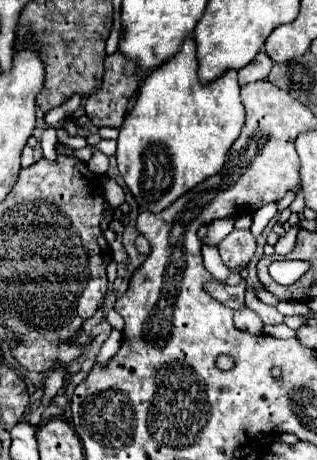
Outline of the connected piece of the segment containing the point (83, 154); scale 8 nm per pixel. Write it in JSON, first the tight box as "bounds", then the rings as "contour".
{"bounds":[60,145,93,163],"contour":[[[87,145],[85,148],[75,150],[68,147],[64,147],[60,150],[62,154],[74,156],[76,158],[79,158],[79,160],[87,163],[90,160],[91,153],[93,151],[93,148],[91,149],[90,145]]]}

